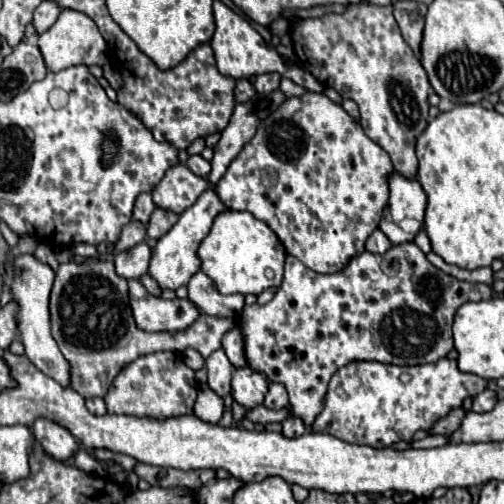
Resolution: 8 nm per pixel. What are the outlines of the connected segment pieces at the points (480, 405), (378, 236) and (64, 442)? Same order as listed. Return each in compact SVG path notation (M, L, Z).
M484 389L482 393L478 393L478 395L474 397L474 405L472 405L472 411L476 411L476 413L484 413L484 411L490 411L490 409L494 409L496 401L498 401L496 393L494 393L492 389Z
M376 229L376 231L368 237L368 241L366 241L366 251L370 251L370 253L380 253L380 255L384 255L390 247L392 247L392 245L390 245L388 237L386 237L380 229Z
M44 417L34 421L32 431L34 431L36 441L42 445L42 449L58 461L68 459L78 449L78 441L68 429L64 429L62 425L58 425L54 421L48 421Z

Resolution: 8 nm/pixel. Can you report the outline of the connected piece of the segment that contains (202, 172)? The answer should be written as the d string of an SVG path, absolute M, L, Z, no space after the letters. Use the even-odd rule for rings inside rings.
M192 155L188 159L188 167L194 175L200 175L200 177L208 177L208 173L212 171L212 165L210 161L206 161L202 155Z

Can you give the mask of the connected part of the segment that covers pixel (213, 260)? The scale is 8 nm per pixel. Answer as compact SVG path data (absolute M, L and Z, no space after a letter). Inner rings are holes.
M226 211L214 219L208 237L202 241L198 255L202 259L202 271L216 283L220 293L260 295L266 289L280 287L286 263L286 249L278 241L276 233L260 219L246 211ZM266 271L274 271L274 279L266 277Z

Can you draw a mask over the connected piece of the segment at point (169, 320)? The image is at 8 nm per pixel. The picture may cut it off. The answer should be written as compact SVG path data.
M130 279L130 307L136 325L144 331L186 331L200 315L198 307L190 299L162 299L150 295L140 281Z

